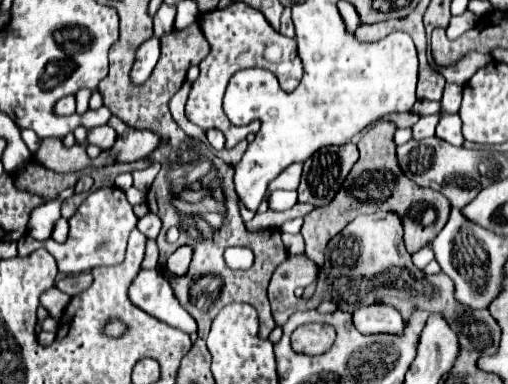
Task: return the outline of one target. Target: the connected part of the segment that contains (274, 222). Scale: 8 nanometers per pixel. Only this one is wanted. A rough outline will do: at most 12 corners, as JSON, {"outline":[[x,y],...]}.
{"outline":[[257,213],[249,231],[281,227],[281,213]]}

